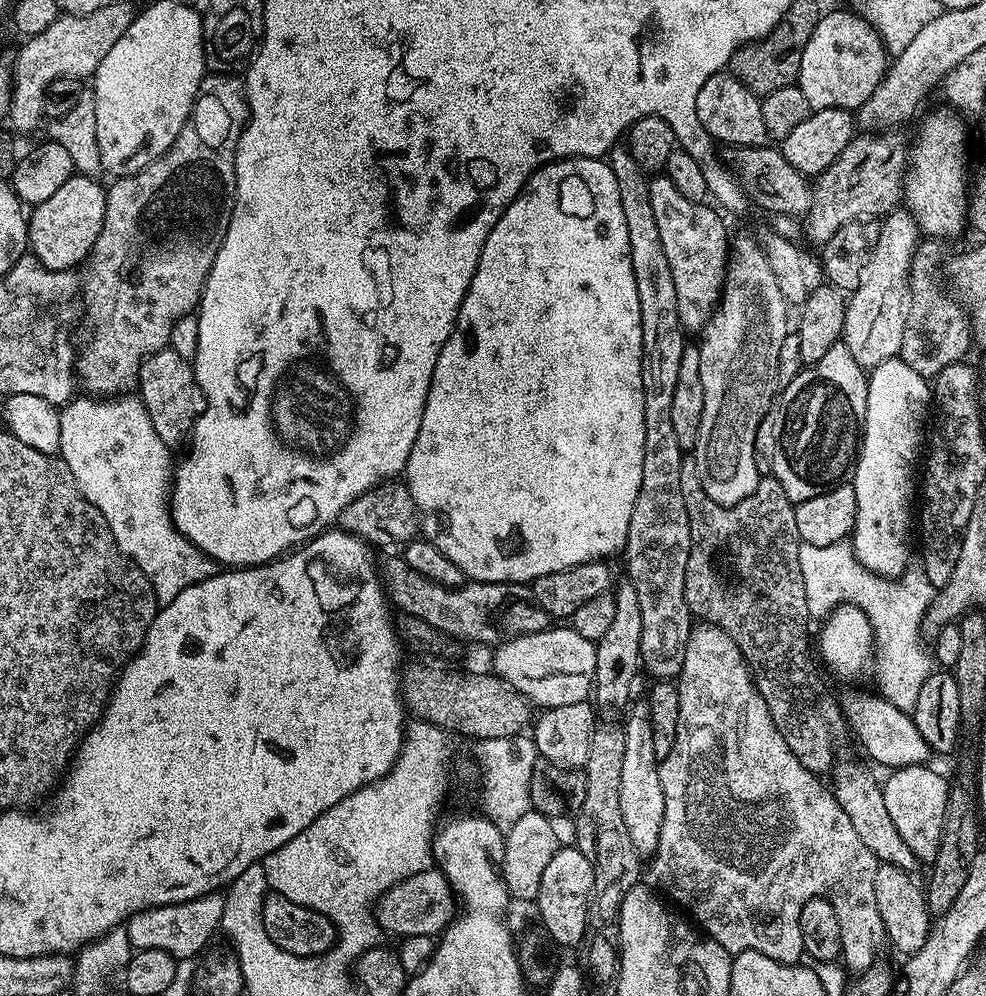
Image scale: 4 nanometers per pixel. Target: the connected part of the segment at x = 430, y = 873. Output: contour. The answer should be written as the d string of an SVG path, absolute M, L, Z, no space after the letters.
M439 867L427 868L413 876L407 876L404 880L398 881L390 886L374 904L374 915L376 923L380 925L385 933L393 932L396 938L405 936L431 936L439 937L440 933L456 919L458 915L458 897L452 890L452 884L445 878Z

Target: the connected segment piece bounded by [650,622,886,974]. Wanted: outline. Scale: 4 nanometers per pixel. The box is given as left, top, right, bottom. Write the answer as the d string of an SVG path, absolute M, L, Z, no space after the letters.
M705 622L697 623L693 627L690 638L686 642L686 658L682 662L678 687L680 701L678 702L676 741L670 754L666 754L666 758L659 761L662 794L666 798L664 821L658 834L658 846L650 857L652 872L656 875L657 882L664 887L665 894L663 893L663 895L665 897L673 896L682 907L688 908L687 915L703 929L711 940L721 944L729 954L758 950L770 958L782 961L789 959L788 932L792 938L800 935L799 912L802 910L803 904L816 897L826 899L833 904L834 911L838 916L838 923L841 926L843 963L856 974L871 968L873 964L877 963L879 956L876 955L879 954L880 947L885 947L886 944L882 914L878 914L878 902L874 898L874 878L878 867L876 856L870 854L870 849L863 844L862 838L858 838L858 833L850 823L850 818L846 818L846 810L842 810L842 806L838 806L831 787L825 781L823 784L820 781L823 779L817 773L806 770L806 766L802 766L802 762L798 762L798 758L792 753L790 746L786 746L786 738L782 738L782 734L776 729L770 710L766 706L762 694L756 689L753 669L745 662L744 655L738 650L734 638L730 638L730 634L726 634L726 630L722 630L717 624Z

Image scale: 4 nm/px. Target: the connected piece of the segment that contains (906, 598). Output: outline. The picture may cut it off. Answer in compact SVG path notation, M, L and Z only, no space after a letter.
M840 541L830 546L811 546L802 542L798 550L799 570L802 571L803 586L806 588L807 608L809 615L816 618L827 617L833 609L846 604L852 604L862 610L871 624L874 643L874 672L876 668L876 684L879 695L889 700L898 710L912 713L918 702L918 690L922 690L922 682L932 675L934 660L924 647L925 641L920 635L920 624L930 602L937 593L937 589L930 582L923 567L910 566L905 569L903 575L897 578L889 578L877 575L876 572L861 566L851 545L847 541Z

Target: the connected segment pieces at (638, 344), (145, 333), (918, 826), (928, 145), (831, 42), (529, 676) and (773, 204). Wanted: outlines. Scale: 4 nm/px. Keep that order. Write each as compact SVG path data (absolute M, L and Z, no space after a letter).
M578 156L570 160L553 160L545 164L528 179L524 189L517 194L514 202L498 218L494 230L490 230L490 238L486 238L486 246L482 246L482 254L478 258L478 266L474 278L470 282L470 290L460 307L454 330L450 338L442 346L438 354L438 362L434 366L434 374L430 382L430 390L426 398L426 406L422 414L422 426L418 430L418 438L414 442L414 450L410 450L408 467L406 469L406 483L410 494L420 509L420 527L423 539L429 540L458 570L464 572L465 577L472 582L485 584L528 584L542 574L554 574L554 570L562 570L570 566L585 564L591 560L604 560L617 552L623 553L624 543L628 541L628 527L630 514L634 514L634 502L638 498L638 490L642 486L642 454L646 434L644 433L644 399L642 398L642 326L640 325L640 311L638 310L638 286L634 282L634 266L630 266L630 242L626 238L626 218L622 214L622 202L618 198L618 182L614 178L614 170L603 159L591 156Z
M208 74L200 84L200 94L188 121L182 126L178 138L150 166L146 166L137 176L122 176L111 181L106 191L106 218L102 222L102 230L98 234L98 242L94 242L92 253L88 255L86 267L82 272L82 300L88 303L88 312L92 315L92 324L96 333L92 336L92 345L89 348L80 348L76 358L76 371L82 381L85 393L96 398L112 398L117 394L128 394L137 387L140 375L140 365L145 356L153 356L163 348L169 347L172 338L172 326L178 318L197 311L200 295L208 277L210 266L216 257L216 251L224 242L224 229L228 226L228 217L232 215L232 206L236 198L236 144L240 141L240 133L244 131L248 105L243 79L236 74Z
M924 764L909 768L897 768L887 781L883 781L886 811L894 821L898 834L906 841L906 846L914 850L917 861L931 862L938 854L939 840L942 838L943 814L946 812L949 781L943 780L934 769Z
M943 106L924 120L910 148L910 163L904 181L903 207L916 220L921 233L928 238L956 236L966 228L966 188L964 192L964 143L968 140L965 117L951 106Z
M855 11L828 12L821 15L818 26L814 26L814 34L810 42L802 50L800 63L800 79L798 87L806 94L806 102L815 110L818 108L861 108L874 94L880 81L884 79L890 67L890 53L885 47L885 37L876 31L874 25L866 21Z
M549 626L543 632L528 632L525 636L505 640L493 652L496 653L492 656L491 667L495 675L510 682L514 690L521 692L527 700L541 709L570 706L570 702L588 700L593 691L596 678L596 645L593 641L582 638L582 634L578 634L571 626L564 626L564 628Z
M779 147L736 148L729 156L727 163L736 173L737 180L747 193L749 201L768 212L776 212L777 217L790 216L800 218L807 213L812 204L812 184L809 177L804 176L780 153Z

